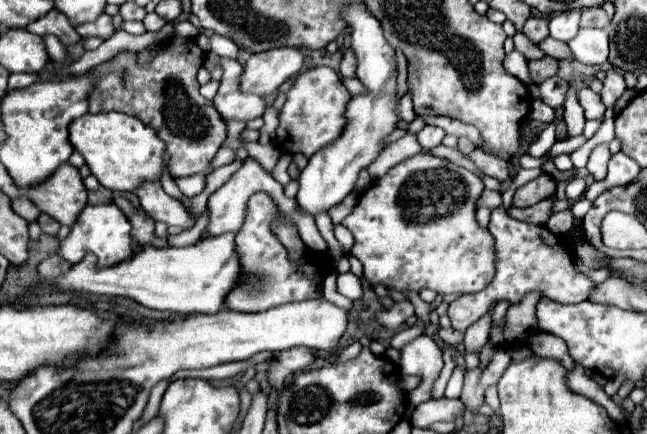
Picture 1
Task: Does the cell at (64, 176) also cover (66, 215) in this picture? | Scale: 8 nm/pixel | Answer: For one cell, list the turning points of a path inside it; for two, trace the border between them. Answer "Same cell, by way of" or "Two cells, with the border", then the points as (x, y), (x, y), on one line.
Same cell, by way of (61, 190), (61, 199)

